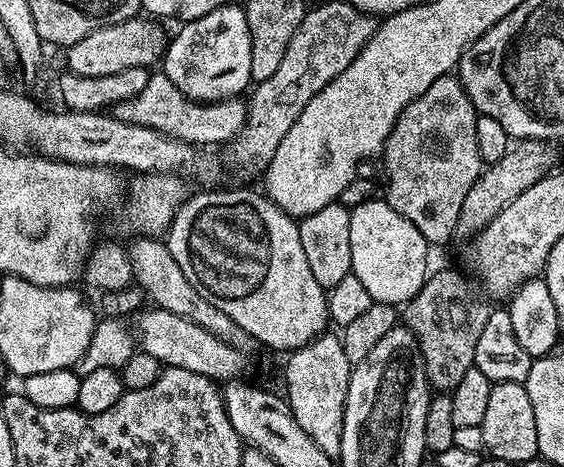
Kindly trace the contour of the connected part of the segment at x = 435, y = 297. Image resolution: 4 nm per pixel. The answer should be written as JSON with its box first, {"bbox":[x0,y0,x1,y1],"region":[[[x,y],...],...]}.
{"bbox":[404,270,491,391],"region":[[[438,270],[427,277],[414,299],[405,303],[404,325],[420,344],[426,378],[435,391],[453,390],[456,384],[460,384],[464,372],[474,369],[476,344],[480,341],[480,331],[484,324],[488,324],[491,311],[483,295],[475,290],[456,271]]]}

